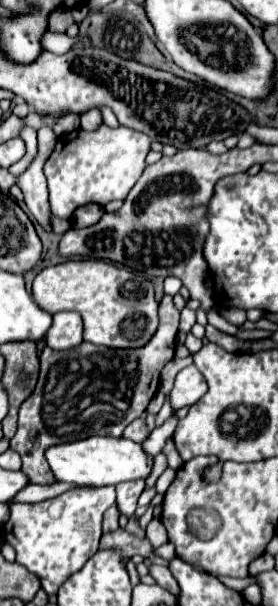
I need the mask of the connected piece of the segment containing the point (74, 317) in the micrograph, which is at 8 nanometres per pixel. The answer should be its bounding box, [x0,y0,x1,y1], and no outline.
[46,312,82,350]

